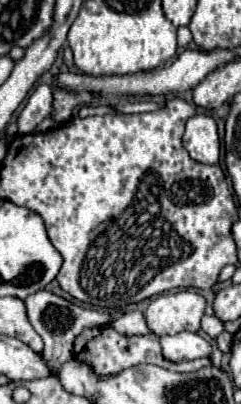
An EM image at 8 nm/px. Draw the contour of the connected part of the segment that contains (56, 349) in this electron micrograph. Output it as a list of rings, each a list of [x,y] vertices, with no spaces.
[[[37,291],[31,297],[25,299],[27,305],[27,315],[33,325],[33,329],[41,335],[45,349],[43,349],[43,359],[49,365],[51,373],[59,373],[61,365],[67,363],[73,357],[73,339],[87,327],[101,327],[107,323],[113,323],[113,317],[109,313],[95,309],[83,309],[79,305],[73,305],[71,301],[51,293],[51,291]]]

